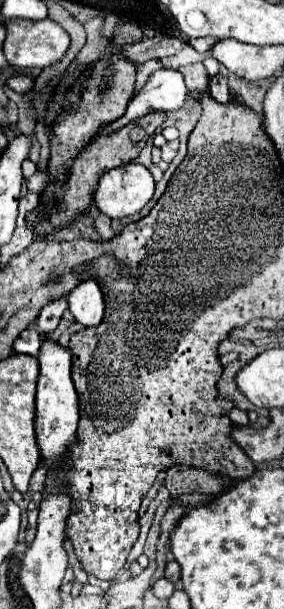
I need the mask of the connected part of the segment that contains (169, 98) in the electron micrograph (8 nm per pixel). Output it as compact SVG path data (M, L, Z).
M160 69L148 79L146 87L130 101L130 107L126 109L126 113L114 123L102 127L96 137L112 135L116 133L116 129L132 123L134 119L150 111L180 109L184 105L184 99L186 99L186 85L184 85L182 73L176 69Z

